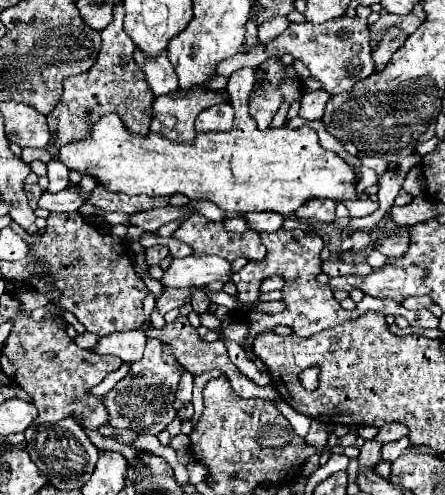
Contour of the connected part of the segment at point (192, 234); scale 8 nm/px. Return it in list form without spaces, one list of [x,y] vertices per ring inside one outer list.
[[[198,214],[184,220],[172,236],[186,242],[194,250],[194,256],[216,254],[232,262],[238,256],[248,260],[262,260],[266,254],[266,248],[262,246],[256,230],[246,230],[242,234],[228,232],[224,230],[222,222],[210,222]]]

